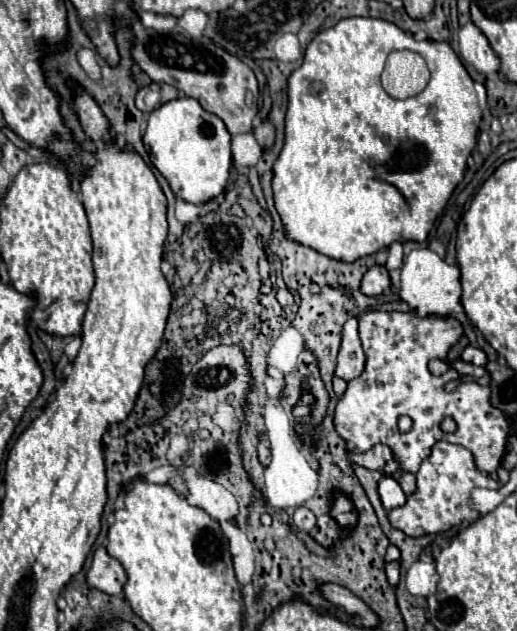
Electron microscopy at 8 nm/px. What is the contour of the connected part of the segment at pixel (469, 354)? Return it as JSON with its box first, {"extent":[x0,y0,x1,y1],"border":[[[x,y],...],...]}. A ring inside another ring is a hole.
{"extent":[460,345,486,365],"border":[[[468,345],[468,347],[462,351],[460,359],[462,359],[464,363],[472,363],[472,365],[486,365],[486,355],[484,355],[484,351],[478,349],[478,347],[472,347],[472,345]]]}

